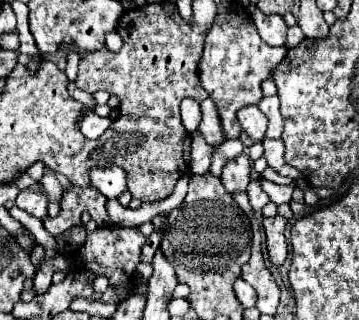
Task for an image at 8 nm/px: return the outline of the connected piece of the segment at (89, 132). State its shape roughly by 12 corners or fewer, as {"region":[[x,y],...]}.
{"region":[[88,113],[80,131],[98,139],[112,123],[110,117]]}

